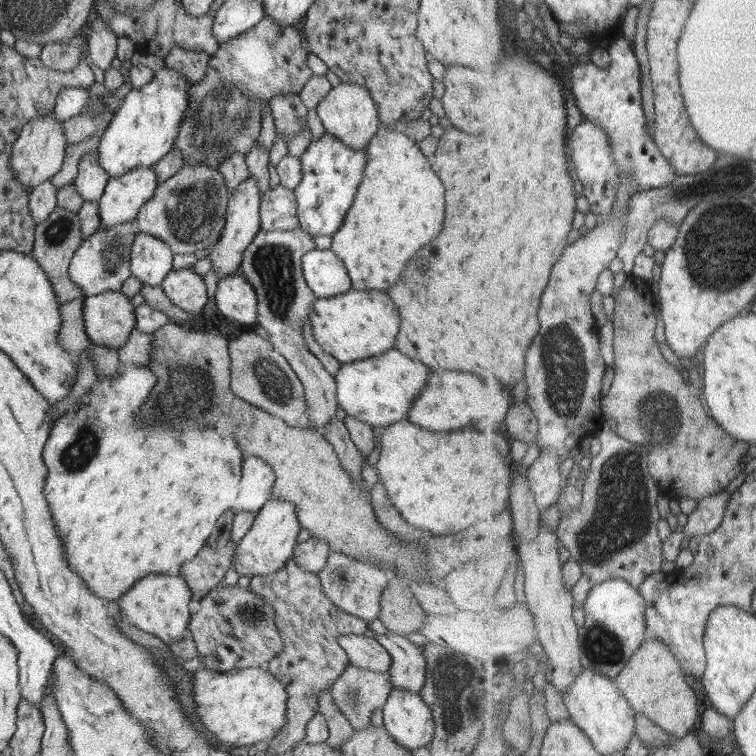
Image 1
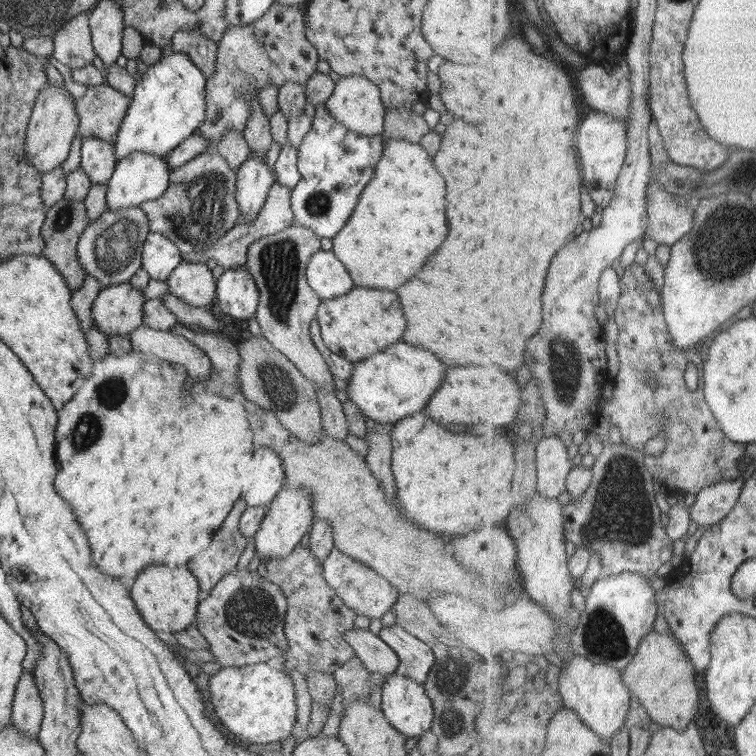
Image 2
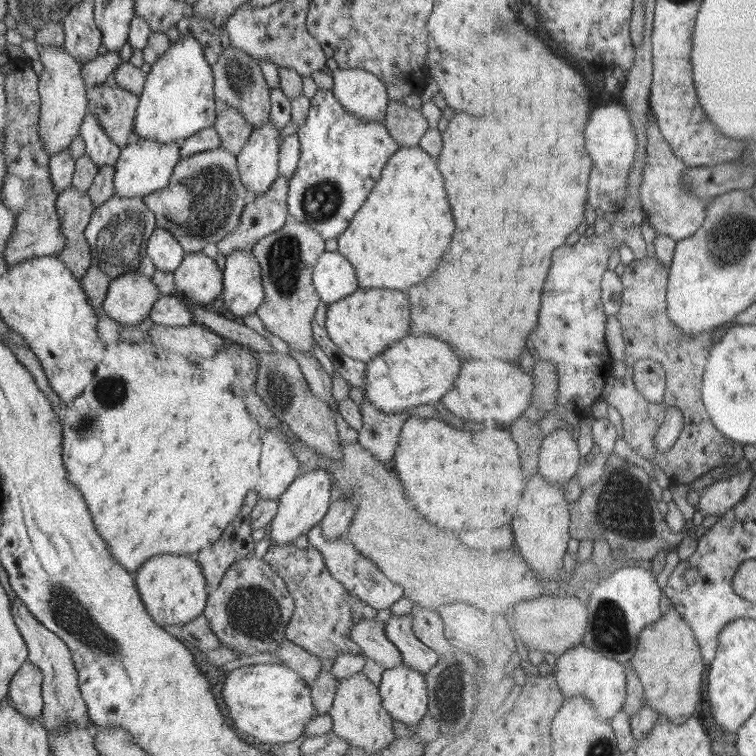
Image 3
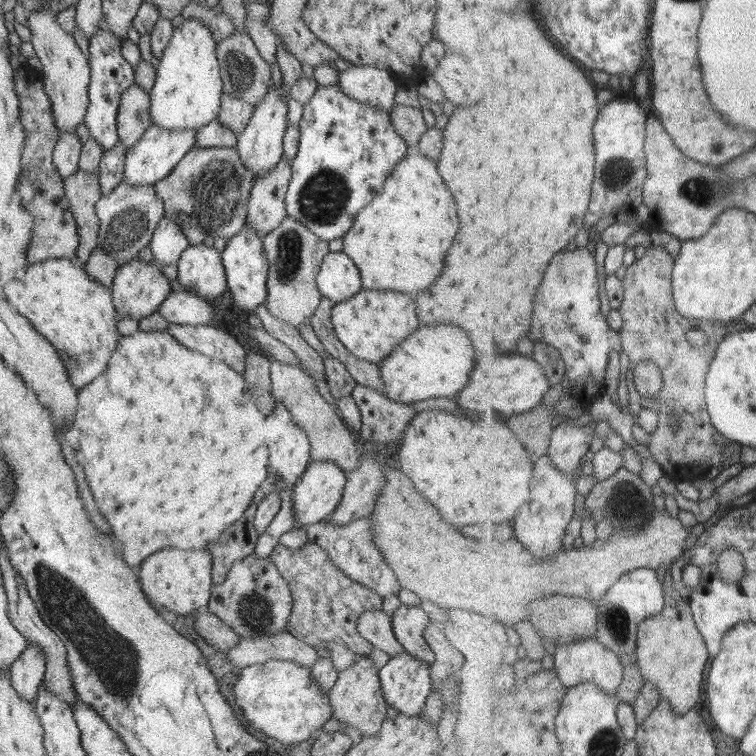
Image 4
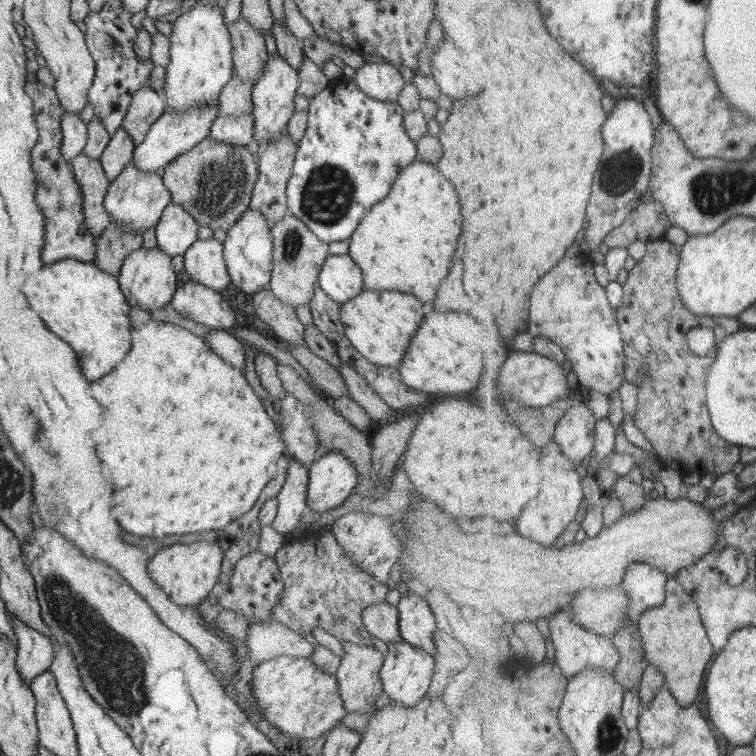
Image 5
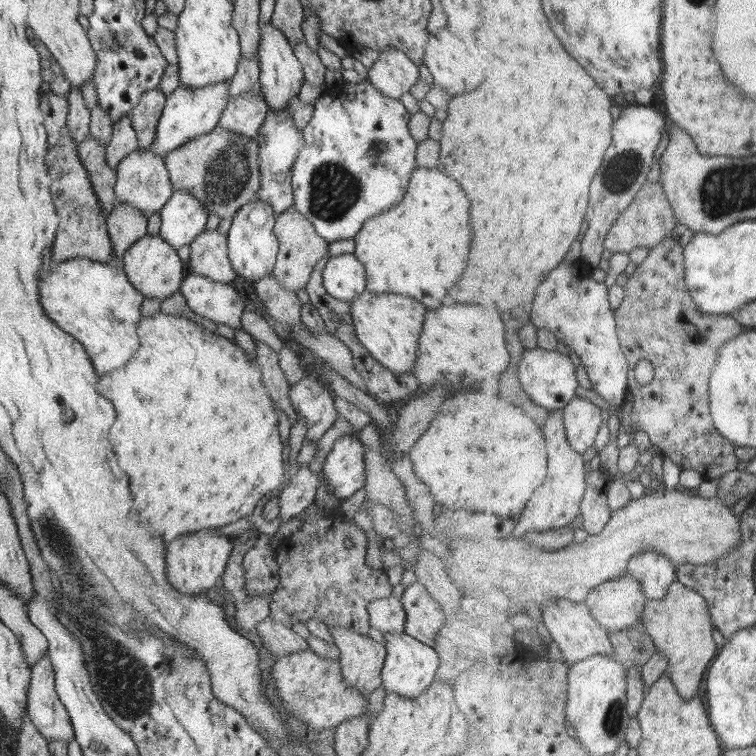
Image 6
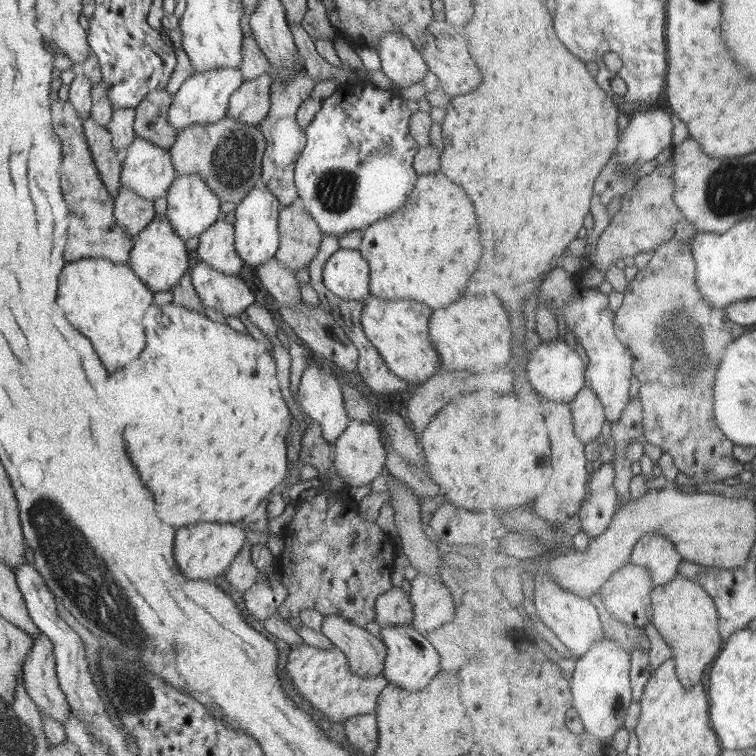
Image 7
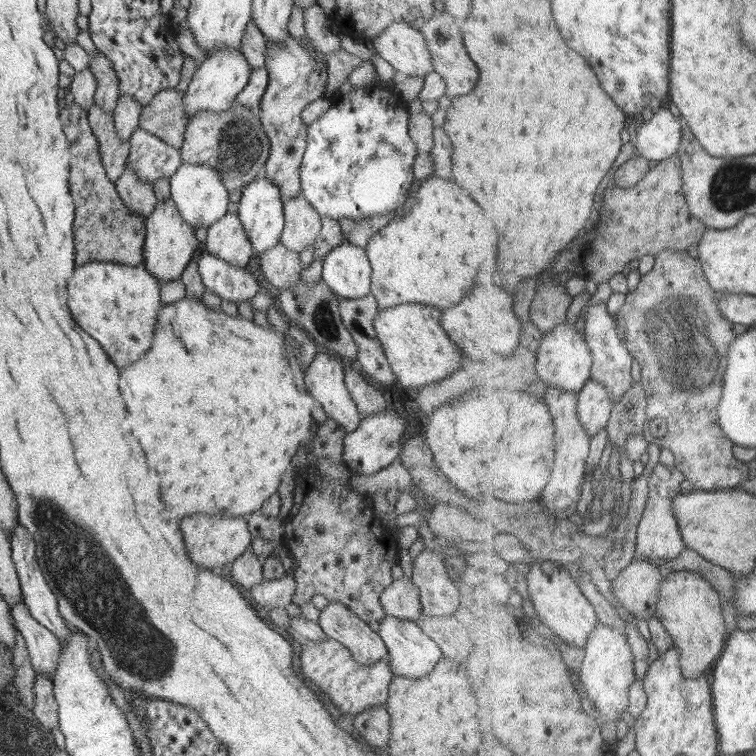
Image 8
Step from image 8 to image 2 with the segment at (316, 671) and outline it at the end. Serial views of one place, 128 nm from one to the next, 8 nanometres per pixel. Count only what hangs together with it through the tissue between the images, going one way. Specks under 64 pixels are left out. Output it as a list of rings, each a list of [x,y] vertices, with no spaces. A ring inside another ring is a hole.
[[[267,662],[244,667],[222,667],[210,677],[210,702],[220,724],[238,738],[252,744],[276,743],[291,736],[297,723],[296,694],[290,674],[268,666]]]

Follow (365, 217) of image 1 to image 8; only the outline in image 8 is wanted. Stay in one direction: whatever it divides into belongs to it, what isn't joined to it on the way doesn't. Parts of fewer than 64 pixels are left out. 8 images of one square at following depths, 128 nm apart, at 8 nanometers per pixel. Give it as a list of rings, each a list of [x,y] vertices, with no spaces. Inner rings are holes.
[[[428,178],[404,205],[396,209],[396,213],[396,217],[370,237],[365,248],[372,269],[371,293],[379,310],[406,303],[450,308],[464,298],[464,292],[470,292],[482,266],[498,266],[500,230],[496,218],[494,224],[488,224],[488,220],[482,218],[480,206],[454,182]]]

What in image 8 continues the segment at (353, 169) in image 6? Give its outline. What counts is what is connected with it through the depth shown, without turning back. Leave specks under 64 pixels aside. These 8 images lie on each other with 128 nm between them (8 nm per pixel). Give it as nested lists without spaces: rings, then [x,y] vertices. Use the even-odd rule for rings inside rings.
[[[372,87],[370,108],[360,106],[360,110],[356,112],[370,114],[370,118],[378,118],[382,122],[352,122],[352,91],[346,94],[340,91],[329,99],[328,111],[308,125],[308,145],[300,166],[301,194],[321,217],[330,217],[337,221],[340,218],[366,219],[388,214],[400,208],[408,199],[409,190],[415,182],[413,165],[418,154],[416,145],[409,136],[409,113],[406,102],[383,88]]]

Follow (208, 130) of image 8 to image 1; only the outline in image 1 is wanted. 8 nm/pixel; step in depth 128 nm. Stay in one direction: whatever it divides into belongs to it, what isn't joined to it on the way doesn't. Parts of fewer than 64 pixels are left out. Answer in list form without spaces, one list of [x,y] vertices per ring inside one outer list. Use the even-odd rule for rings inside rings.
[[[184,166],[169,180],[160,183],[154,196],[137,214],[136,230],[160,238],[173,254],[197,253],[219,243],[226,224],[230,190],[219,170],[210,166]]]

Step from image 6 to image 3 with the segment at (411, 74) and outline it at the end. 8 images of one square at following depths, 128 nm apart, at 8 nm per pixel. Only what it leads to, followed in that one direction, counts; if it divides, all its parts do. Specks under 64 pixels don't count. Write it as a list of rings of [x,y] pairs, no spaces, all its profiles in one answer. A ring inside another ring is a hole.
[[[335,69],[333,88],[338,104],[360,118],[385,123],[389,96],[386,85],[375,74],[364,69]]]

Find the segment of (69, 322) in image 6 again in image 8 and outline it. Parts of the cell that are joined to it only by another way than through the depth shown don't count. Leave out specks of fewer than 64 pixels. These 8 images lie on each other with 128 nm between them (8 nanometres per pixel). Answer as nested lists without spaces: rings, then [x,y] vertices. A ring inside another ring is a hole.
[[[96,261],[75,268],[68,280],[68,306],[74,320],[102,344],[118,368],[130,366],[150,350],[162,305],[161,282],[143,265]]]

